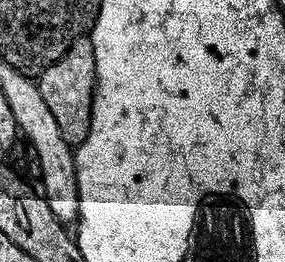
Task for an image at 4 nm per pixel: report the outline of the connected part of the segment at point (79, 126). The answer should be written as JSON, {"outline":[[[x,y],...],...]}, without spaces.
{"outline":[[[88,35],[73,40],[70,48],[60,53],[54,64],[49,64],[42,70],[37,80],[37,88],[43,94],[43,102],[55,117],[63,138],[70,146],[76,146],[85,141],[91,126],[91,110],[93,109],[93,91],[97,89],[95,74],[95,50],[92,39]]]}

